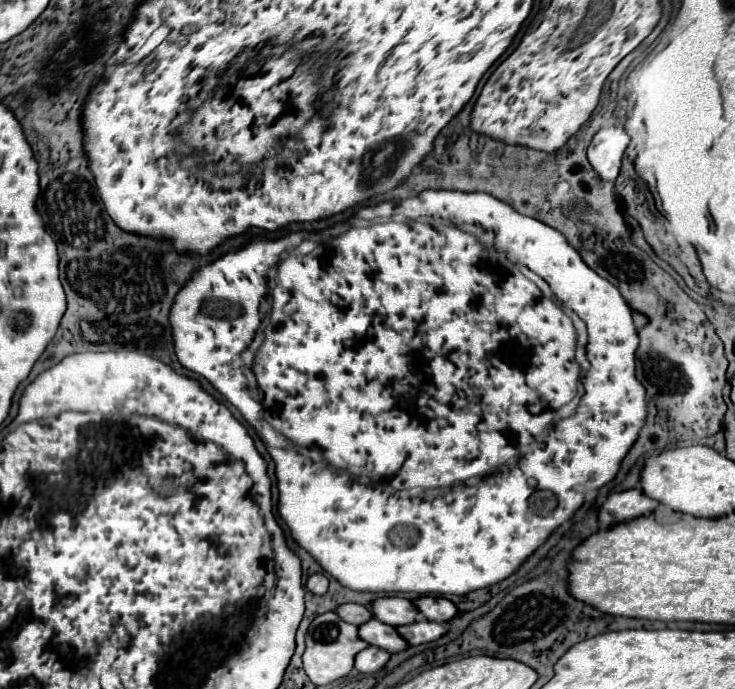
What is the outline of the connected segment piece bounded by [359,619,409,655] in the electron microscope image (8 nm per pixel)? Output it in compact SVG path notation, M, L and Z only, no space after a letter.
M371 619L369 623L363 623L359 627L361 631L361 639L365 639L369 645L373 647L379 647L379 649L385 649L387 653L401 653L409 647L409 643L397 633L397 629L377 621L377 619Z

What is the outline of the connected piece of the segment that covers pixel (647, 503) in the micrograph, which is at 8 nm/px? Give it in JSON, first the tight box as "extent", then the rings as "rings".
{"extent":[599,489,659,529],"rings":[[[629,489],[621,493],[613,493],[605,499],[605,503],[599,509],[599,521],[605,525],[603,529],[609,529],[617,523],[627,523],[631,519],[643,517],[653,513],[659,507],[659,503],[651,497],[647,497],[641,489]]]}

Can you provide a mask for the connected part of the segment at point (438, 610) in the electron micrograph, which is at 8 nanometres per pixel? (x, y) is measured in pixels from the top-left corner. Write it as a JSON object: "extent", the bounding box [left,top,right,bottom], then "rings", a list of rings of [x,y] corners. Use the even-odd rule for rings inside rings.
{"extent":[415,597,457,623],"rings":[[[419,597],[415,599],[415,603],[429,621],[449,623],[457,615],[457,607],[445,597]]]}

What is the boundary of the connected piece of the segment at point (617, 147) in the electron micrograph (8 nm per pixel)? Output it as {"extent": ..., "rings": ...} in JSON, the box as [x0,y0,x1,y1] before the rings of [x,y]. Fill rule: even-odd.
{"extent":[587,125,631,181],"rings":[[[621,125],[603,127],[593,137],[593,141],[587,149],[587,159],[593,165],[593,169],[601,175],[601,179],[605,179],[605,181],[617,179],[617,175],[621,171],[623,155],[627,151],[629,143],[631,143],[631,137],[625,131],[625,127],[621,127]]]}

